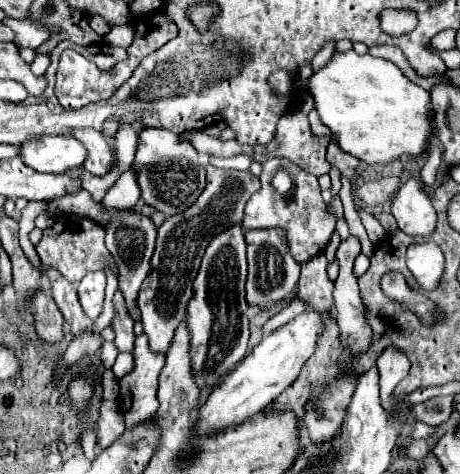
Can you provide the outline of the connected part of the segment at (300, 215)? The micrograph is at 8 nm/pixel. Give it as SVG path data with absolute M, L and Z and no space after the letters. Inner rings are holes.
M273 158L263 164L263 172L261 172L259 180L261 180L261 190L255 192L247 202L243 226L247 230L251 230L251 228L283 228L289 238L291 254L299 264L303 264L303 262L311 260L313 256L317 256L319 252L323 252L323 248L327 246L327 242L335 230L335 216L329 214L329 206L325 208L325 204L321 200L321 188L319 188L317 176L305 172L301 166L293 164L291 160ZM281 166L291 172L293 182L295 182L295 188L289 192L289 196L279 196L271 186L271 178L277 172L277 168L281 168Z

